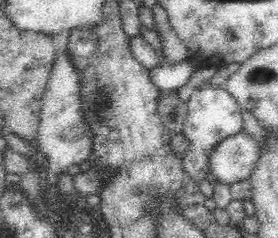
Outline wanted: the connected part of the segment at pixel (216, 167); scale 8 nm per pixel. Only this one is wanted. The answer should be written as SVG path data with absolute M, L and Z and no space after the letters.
M244 131L219 142L209 158L211 173L220 183L231 185L251 177L259 161L259 144Z

